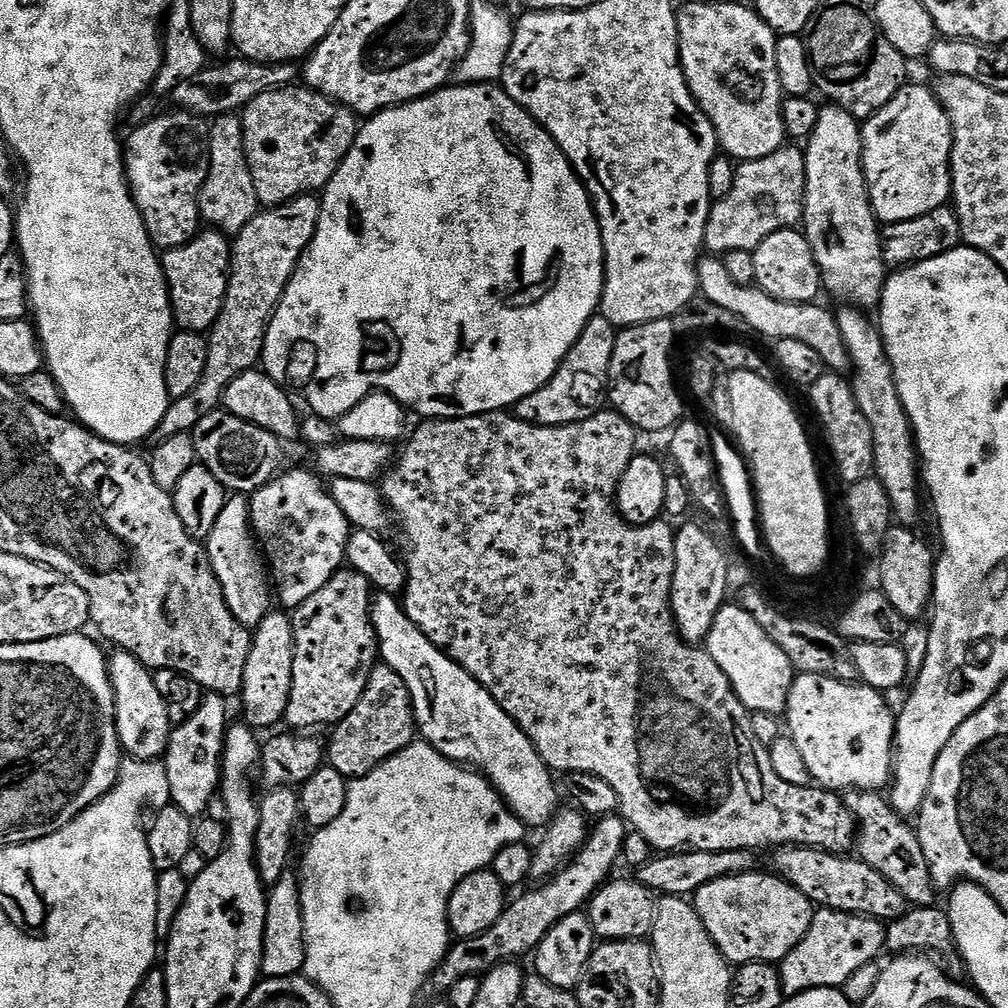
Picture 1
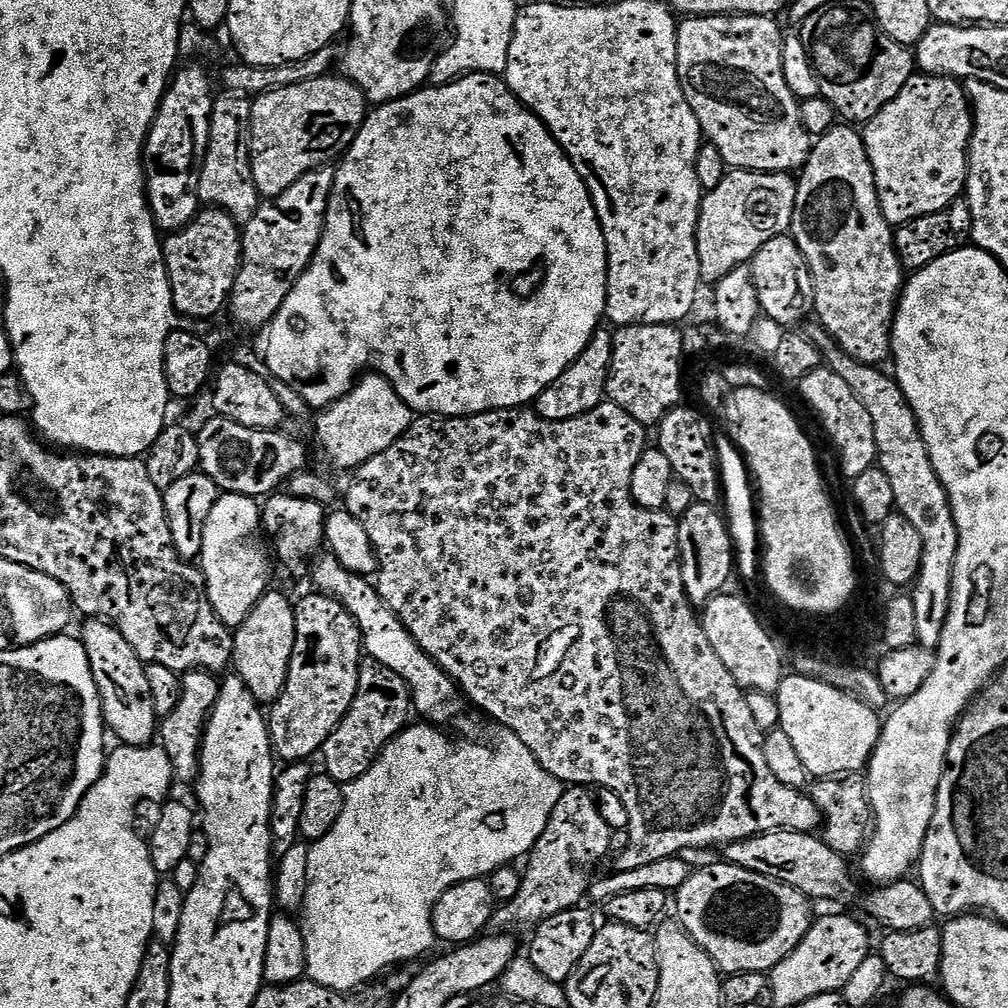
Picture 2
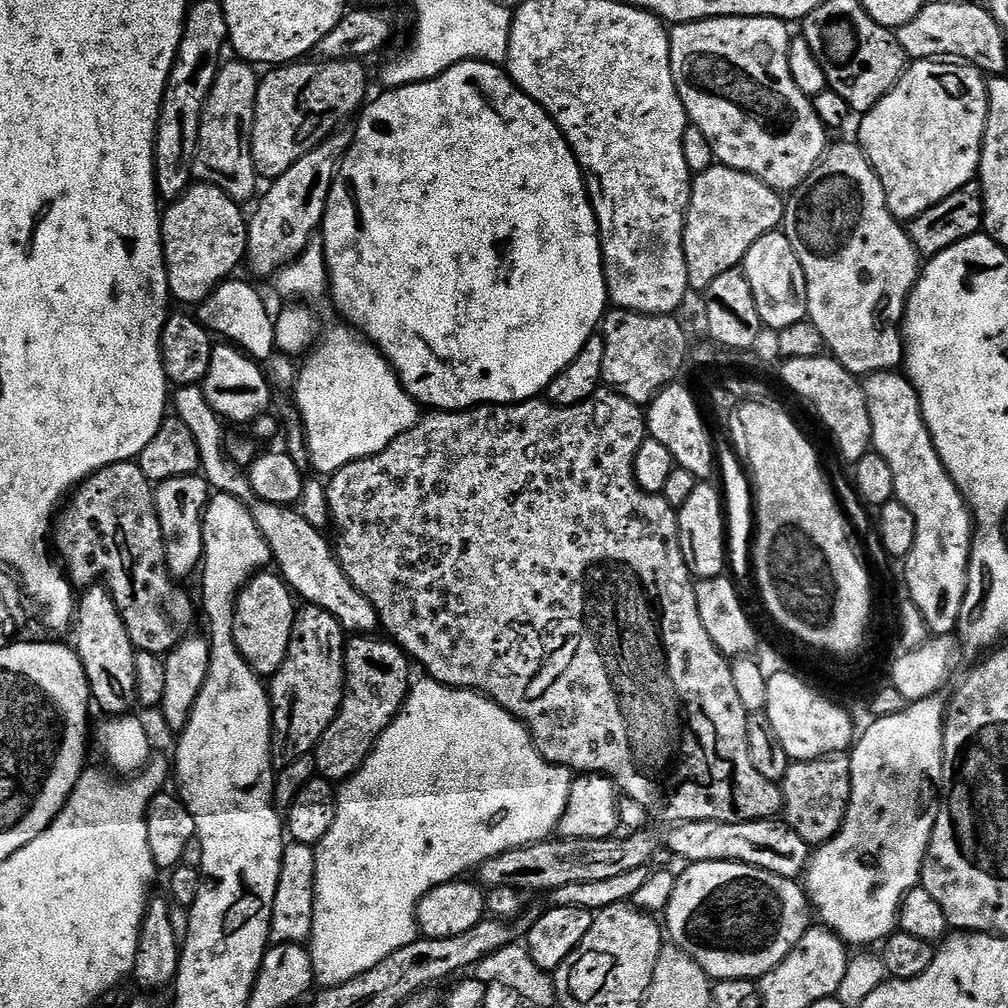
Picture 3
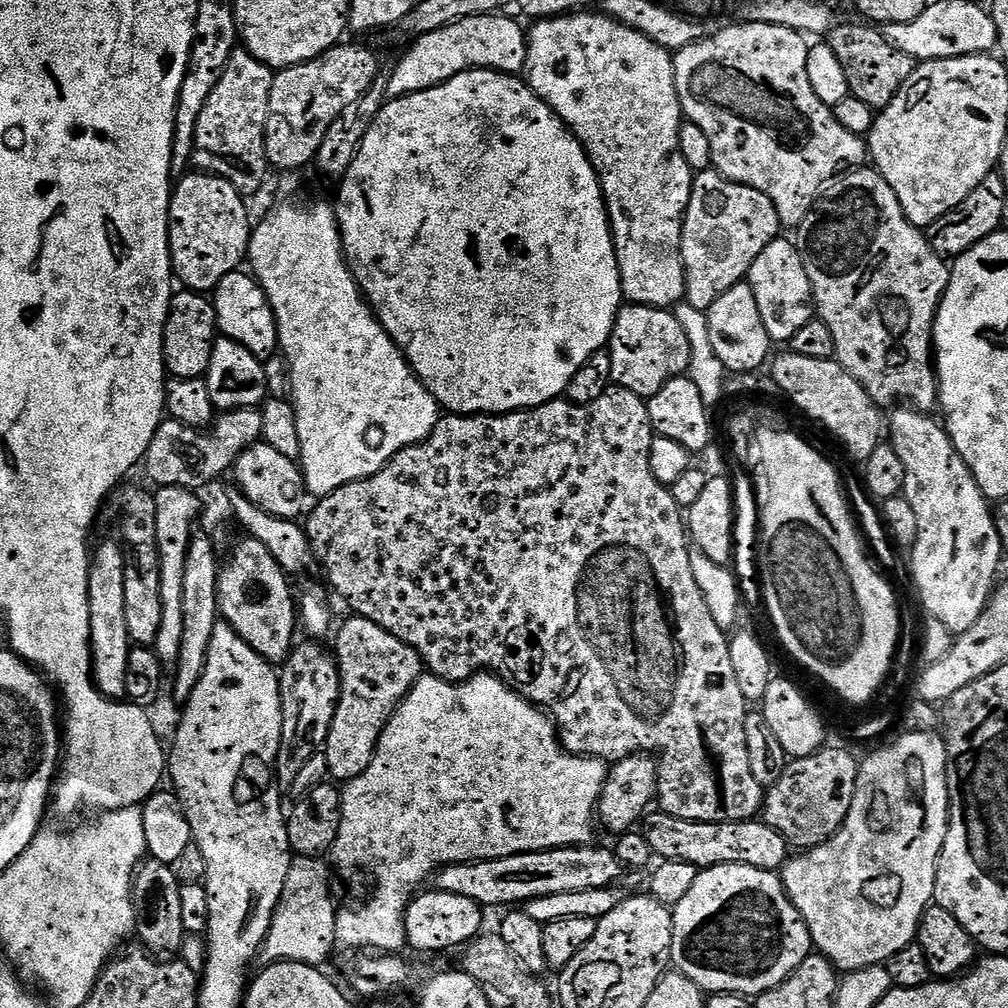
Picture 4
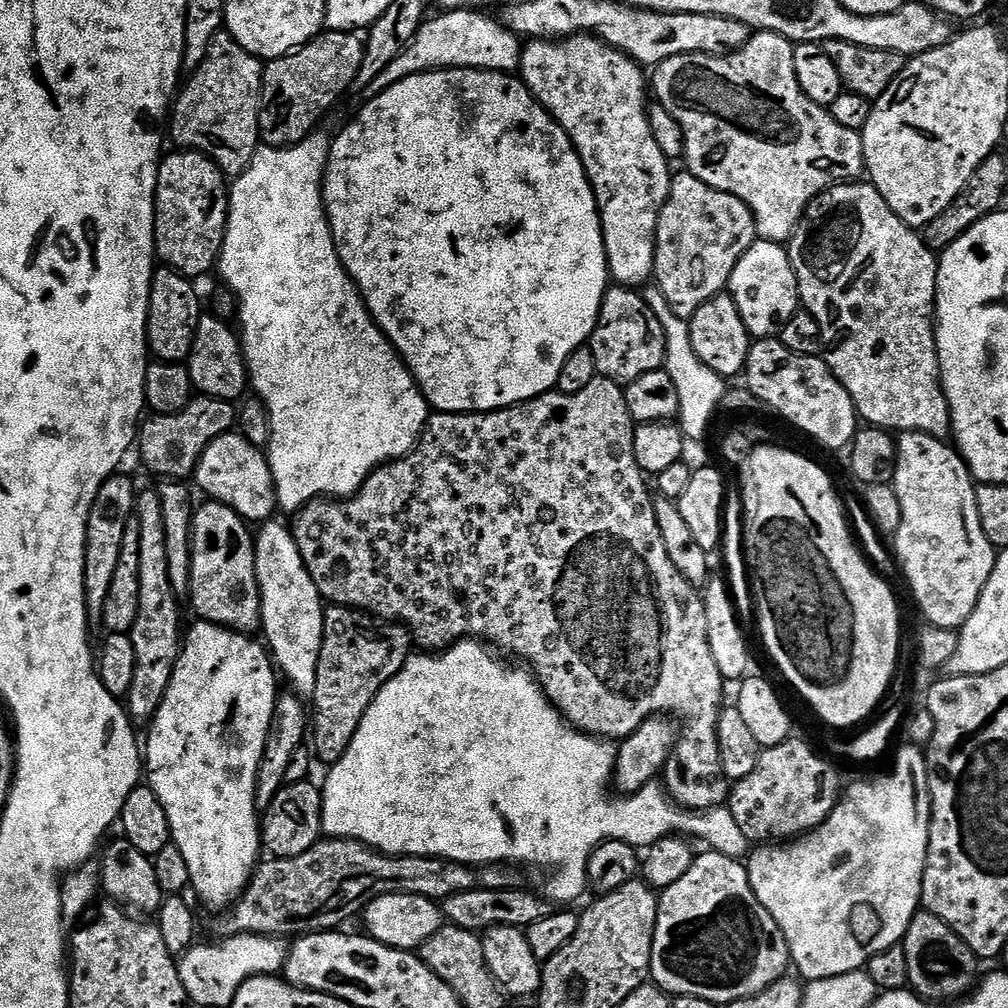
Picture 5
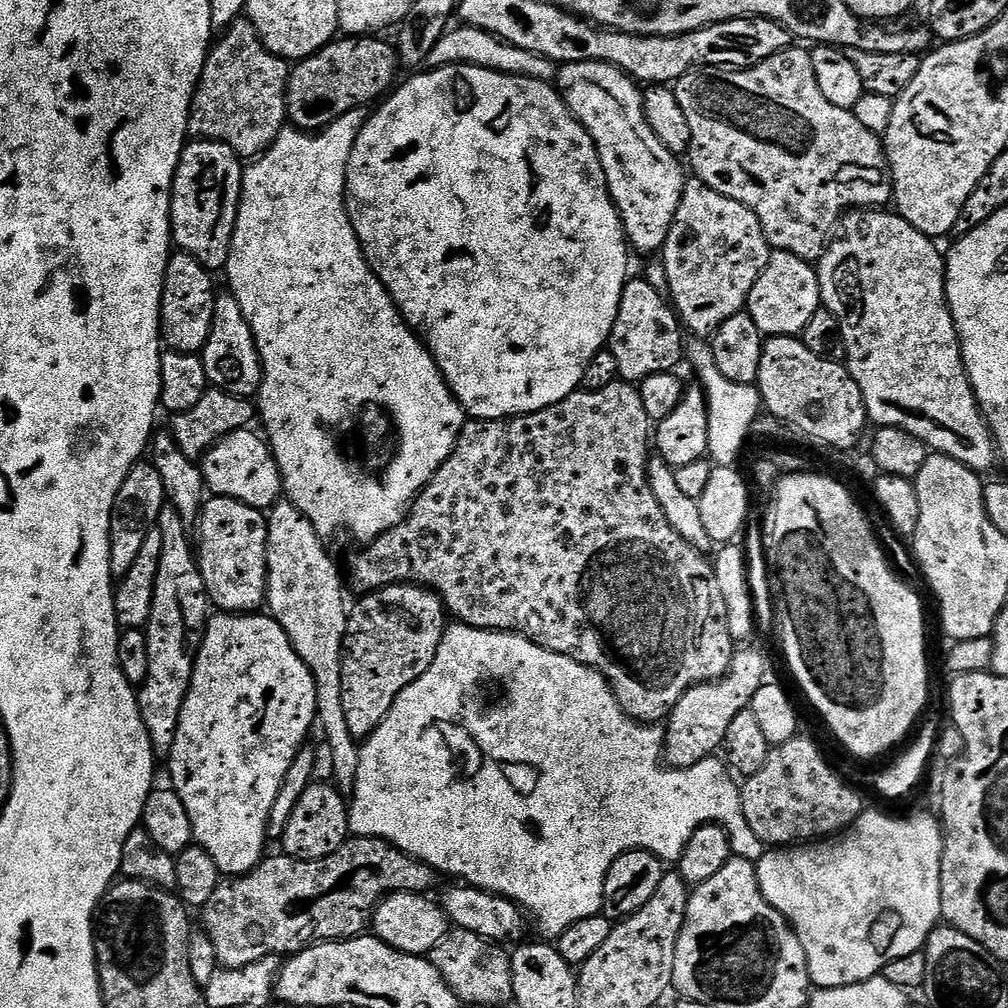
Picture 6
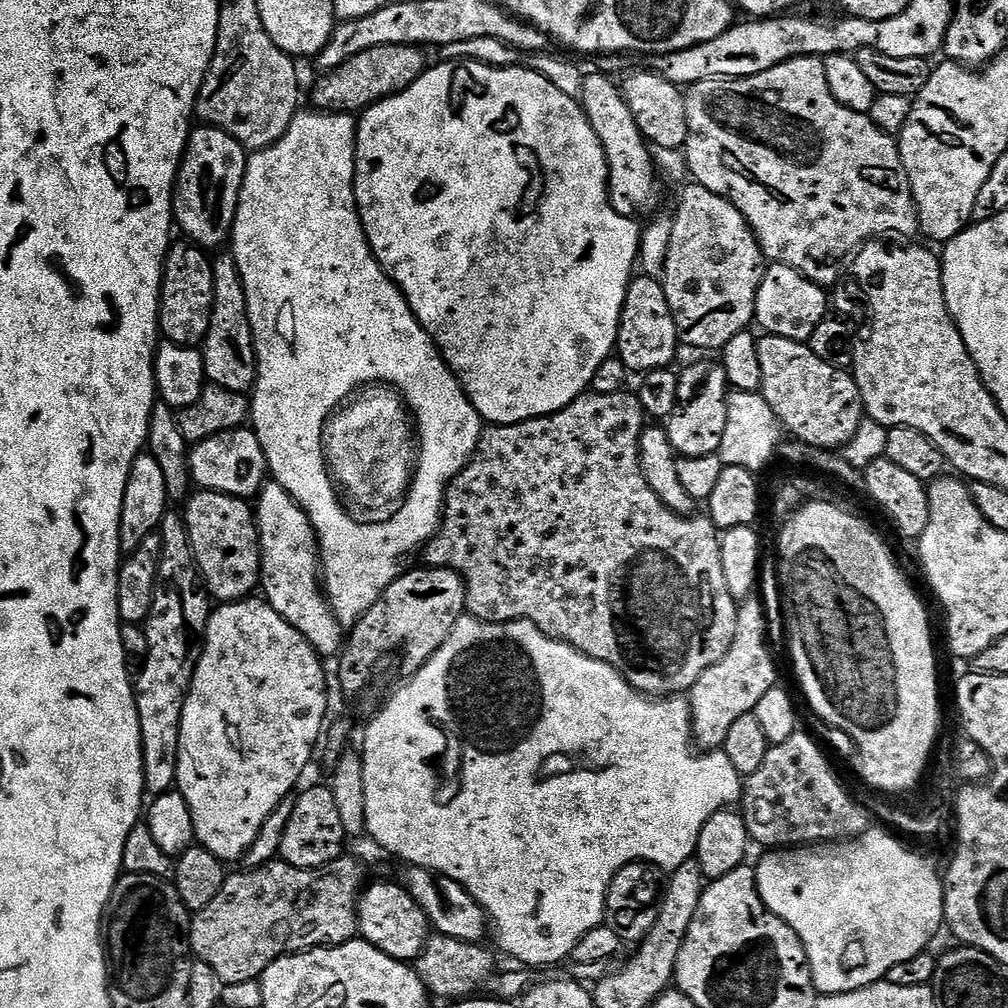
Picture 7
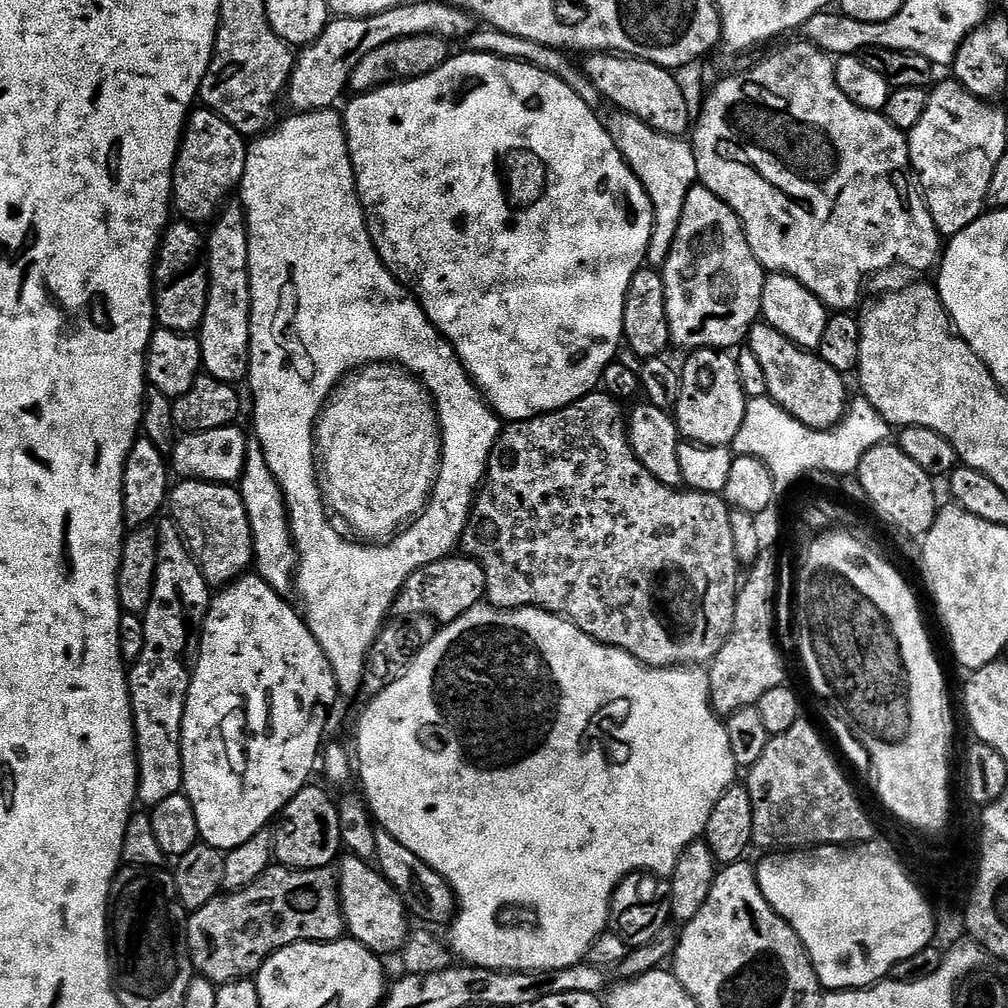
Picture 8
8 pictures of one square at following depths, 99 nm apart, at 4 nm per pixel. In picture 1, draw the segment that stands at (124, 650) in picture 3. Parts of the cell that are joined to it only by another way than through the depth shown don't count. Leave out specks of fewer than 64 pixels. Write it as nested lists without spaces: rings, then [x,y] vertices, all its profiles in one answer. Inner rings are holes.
[[[113,651],[107,657],[108,677],[114,692],[114,718],[120,747],[133,760],[160,760],[170,742],[173,722],[166,714],[166,702],[154,686],[153,669],[128,652]]]

